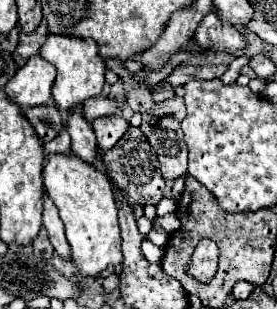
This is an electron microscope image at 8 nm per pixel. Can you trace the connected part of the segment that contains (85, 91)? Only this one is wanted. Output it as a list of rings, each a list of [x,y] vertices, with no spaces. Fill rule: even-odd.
[[[49,34],[39,54],[57,68],[57,78],[53,82],[53,98],[61,110],[71,110],[75,104],[101,94],[103,84],[105,84],[105,78],[103,78],[105,64],[99,56],[95,40]]]

